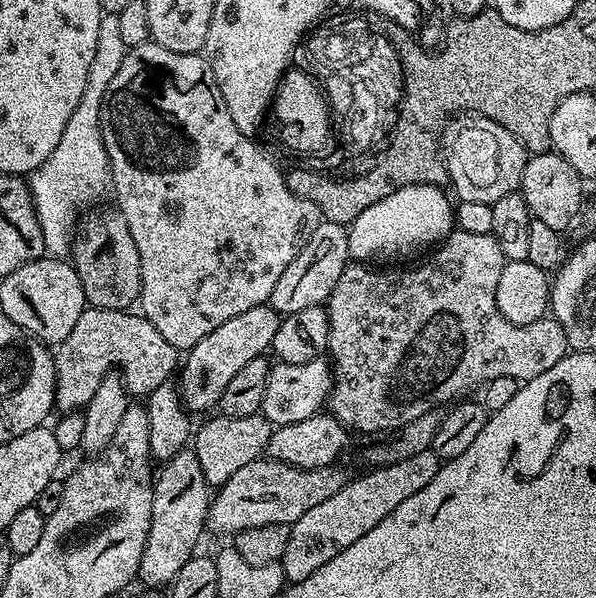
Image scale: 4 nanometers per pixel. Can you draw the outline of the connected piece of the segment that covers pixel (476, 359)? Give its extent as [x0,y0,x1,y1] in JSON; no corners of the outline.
[325,230,568,433]

